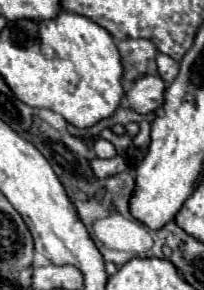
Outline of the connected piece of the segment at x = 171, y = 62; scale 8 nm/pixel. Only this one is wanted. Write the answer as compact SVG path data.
M158 54L156 62L158 62L158 74L160 74L160 78L162 78L166 84L170 84L170 82L176 78L176 74L178 74L180 64L178 64L174 58L166 56L166 54Z

